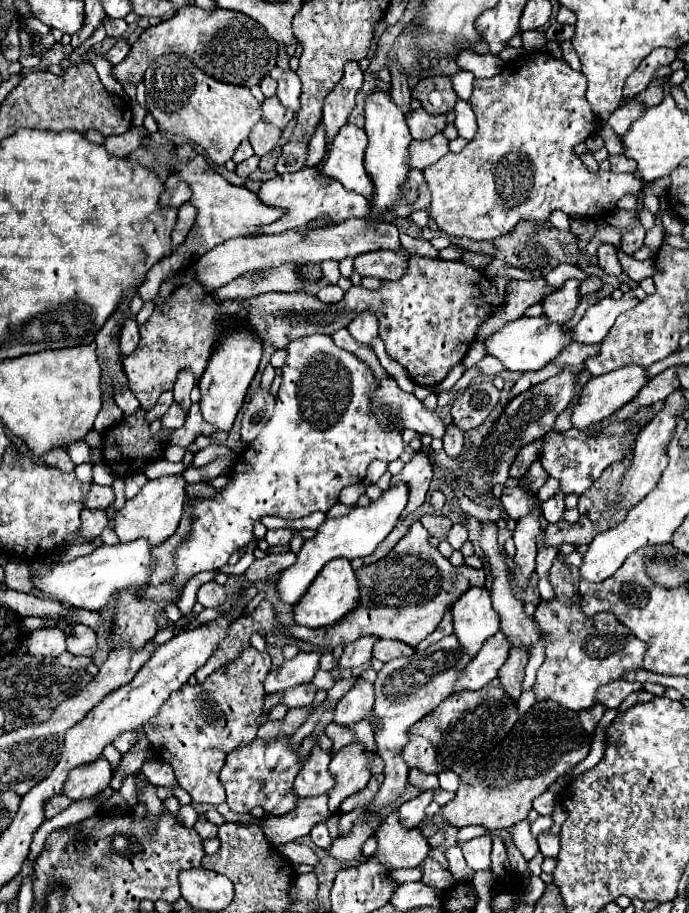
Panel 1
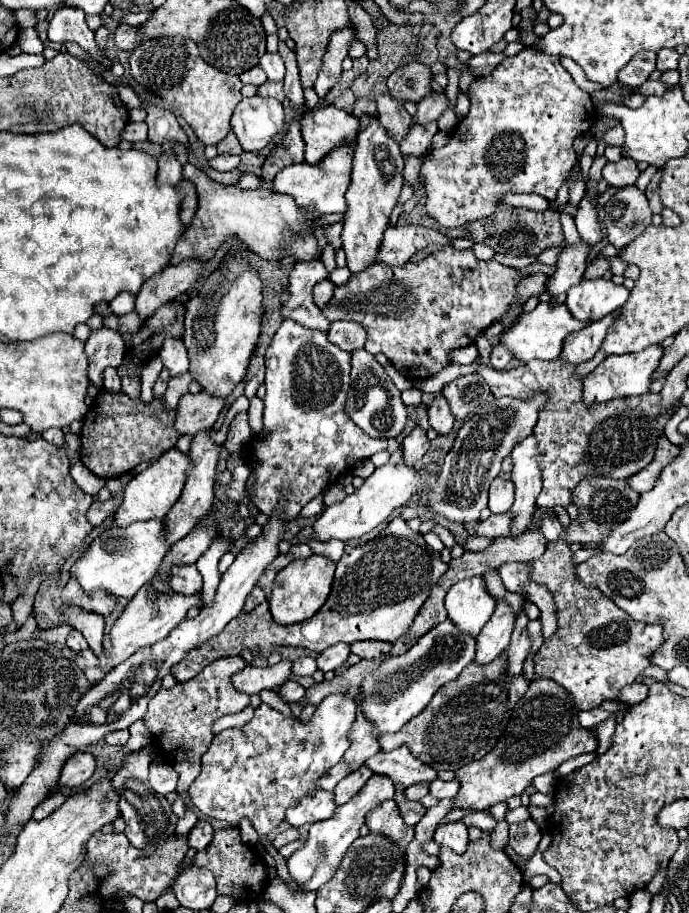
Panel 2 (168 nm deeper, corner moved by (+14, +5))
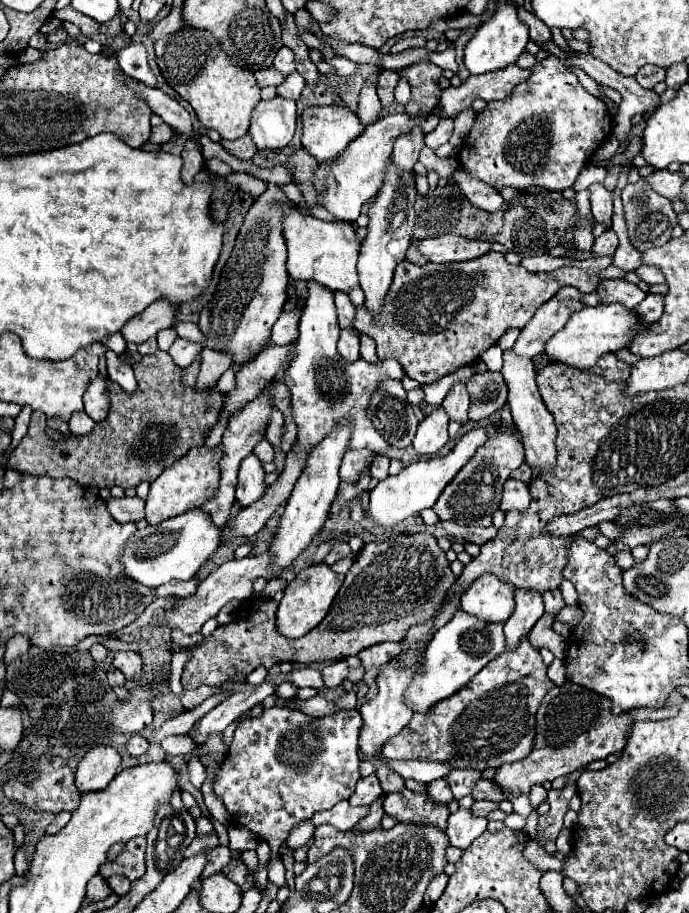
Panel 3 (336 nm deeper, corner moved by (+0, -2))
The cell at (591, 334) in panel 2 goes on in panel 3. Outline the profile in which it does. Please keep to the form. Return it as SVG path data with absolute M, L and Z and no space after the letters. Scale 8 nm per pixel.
M649 293L635 311L643 317L645 323L655 323L663 315L663 295Z

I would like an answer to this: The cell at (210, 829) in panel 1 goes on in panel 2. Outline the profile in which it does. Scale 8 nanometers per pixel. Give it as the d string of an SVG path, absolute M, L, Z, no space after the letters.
M199 820L199 822L195 824L195 828L193 828L193 830L189 832L189 836L187 836L187 838L189 838L189 846L195 848L195 850L203 850L203 848L209 846L211 836L213 836L211 824L205 822L205 820Z

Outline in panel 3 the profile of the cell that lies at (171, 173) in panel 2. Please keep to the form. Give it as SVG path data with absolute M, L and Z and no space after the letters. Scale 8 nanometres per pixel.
M187 139L181 157L183 157L183 161L185 161L185 163L183 163L181 177L183 177L185 183L191 183L193 177L195 177L195 175L203 169L203 165L205 165L205 159L203 159L203 155L201 155L201 145L199 145L195 139Z

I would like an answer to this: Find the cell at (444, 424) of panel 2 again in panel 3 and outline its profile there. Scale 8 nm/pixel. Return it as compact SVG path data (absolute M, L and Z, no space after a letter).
M455 383L451 387L451 391L447 393L447 397L443 399L443 409L447 411L449 419L467 421L467 409L469 409L469 391L465 387L465 383Z

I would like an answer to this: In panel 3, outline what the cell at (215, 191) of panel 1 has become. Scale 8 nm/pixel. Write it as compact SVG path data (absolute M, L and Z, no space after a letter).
M291 205L289 213L283 219L289 259L287 259L287 271L291 279L299 281L317 281L333 291L349 293L353 287L359 285L357 277L357 259L361 241L355 237L355 229L351 223L345 221L321 221L311 215L301 215L295 205Z

